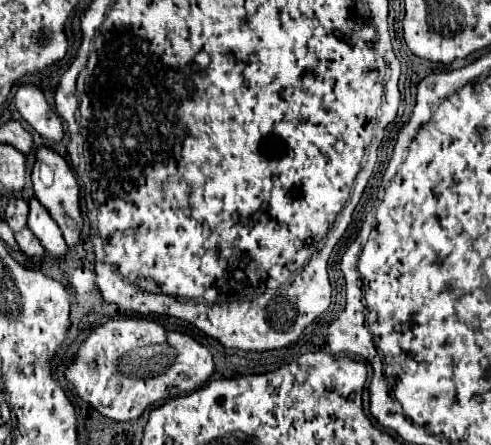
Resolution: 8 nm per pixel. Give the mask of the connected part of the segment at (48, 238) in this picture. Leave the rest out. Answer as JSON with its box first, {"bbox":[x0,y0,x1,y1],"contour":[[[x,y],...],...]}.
{"bbox":[27,198,67,256],"contour":[[[37,198],[29,200],[27,228],[31,228],[35,232],[35,236],[45,246],[47,254],[51,254],[51,256],[63,256],[67,252],[67,244],[61,238],[59,226],[55,226],[53,218],[47,214],[47,210],[41,206],[41,202]]]}

